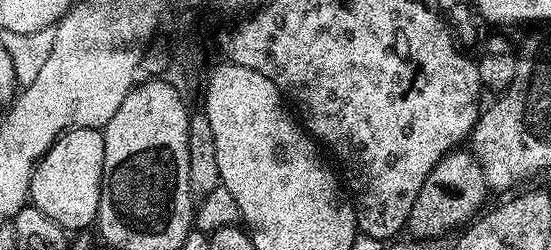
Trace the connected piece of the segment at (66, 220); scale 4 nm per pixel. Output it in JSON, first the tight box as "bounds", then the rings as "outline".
{"bounds":[30,128,104,230],"outline":[[[69,128],[63,136],[59,136],[58,139],[52,143],[48,153],[42,157],[36,164],[36,168],[32,171],[32,191],[30,193],[31,203],[38,210],[42,210],[42,214],[46,214],[56,224],[60,225],[65,230],[71,230],[71,228],[80,228],[76,230],[84,230],[84,227],[89,223],[90,225],[95,221],[96,212],[100,208],[100,183],[102,182],[102,170],[104,169],[104,133],[98,128]]]}

